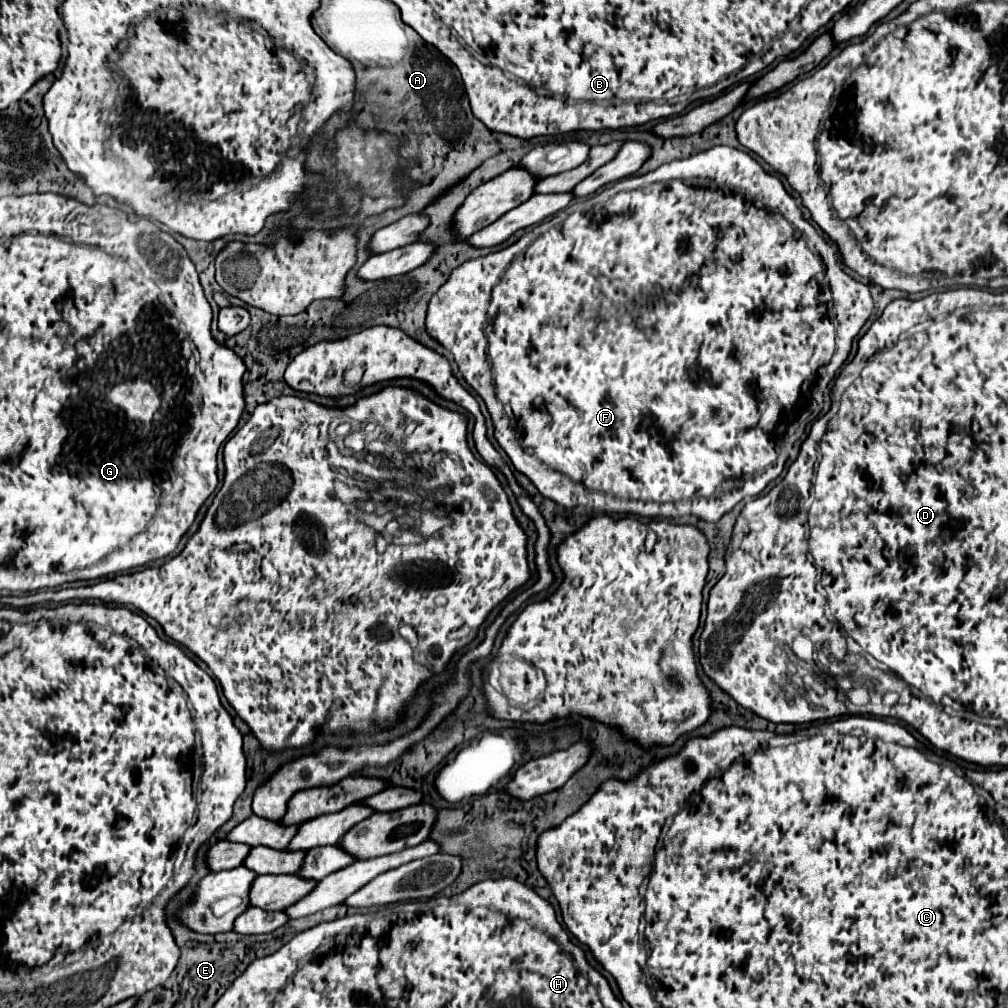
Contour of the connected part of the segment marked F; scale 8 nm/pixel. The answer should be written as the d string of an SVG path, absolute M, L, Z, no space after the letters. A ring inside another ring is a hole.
M717 145L717 147L711 147L711 149L707 149L707 151L701 151L701 153L697 153L697 155L691 155L691 157L687 157L687 159L679 159L679 161L671 161L671 163L665 163L665 165L661 165L661 167L659 167L659 169L655 169L655 171L651 171L651 173L645 173L645 174L643 174L643 175L637 175L637 176L633 176L633 177L627 177L627 178L625 178L625 179L623 179L623 180L621 180L621 181L619 181L619 182L617 182L617 183L615 183L615 184L613 184L613 185L611 185L611 186L608 186L608 187L606 187L606 188L604 188L604 189L603 189L603 190L601 190L601 191L600 191L600 192L599 192L599 193L596 193L596 194L595 194L595 195L594 195L594 196L592 196L592 197L591 197L591 199L587 199L587 201L575 201L575 203L573 203L573 205L569 205L569 207L567 207L567 209L563 209L563 211L559 211L559 213L557 213L557 215L555 215L555 217L551 217L551 219L549 219L549 221L545 221L545 223L541 223L541 225L537 225L537 227L533 227L533 229L531 229L531 231L527 231L527 233L525 233L525 235L521 235L521 237L519 237L519 239L517 239L517 241L515 241L515 243L513 243L513 245L509 245L509 247L505 247L505 249L501 249L501 251L493 251L493 253L489 253L489 255L485 255L485 257L477 257L477 259L469 259L469 261L465 261L465 265L459 265L459 267L457 267L457 269L455 269L455 271L453 271L453 273L451 273L451 277L449 277L449 281L447 281L447 283L445 283L445 285L443 285L443 287L441 287L441 289L439 289L439 291L437 291L437 293L435 293L435 295L433 295L433 297L431 297L431 301L429 301L429 311L427 311L427 323L425 323L425 325L427 325L427 333L429 333L429 335L431 335L431 337L435 337L435 339L437 339L437 341L439 341L439 343L441 343L441 345L443 345L443 347L445 347L445 349L449 349L449 351L451 351L451 353L453 353L453 357L455 357L455 361L457 361L457 365L458 365L458 367L459 367L459 370L460 370L460 373L461 373L461 375L462 375L462 377L463 377L463 378L464 378L464 380L465 380L465 381L467 381L467 383L469 383L469 385L471 385L471 387L473 387L473 389L475 389L475 391L477 391L477 393L479 393L479 395L481 395L481 397L483 397L483 401L485 401L485 405L487 405L487 409L489 409L489 413L491 413L491 419L493 419L493 425L495 425L495 439L497 439L497 443L499 443L499 445L501 445L501 449L503 449L503 451L505 451L505 453L507 453L507 455L509 455L509 459L511 459L511 463L513 463L513 465L515 465L515 469L517 469L517 471L521 471L521 473L523 473L523 475L527 475L527 477L529 477L529 479L531 479L531 481L533 481L533 485L535 485L535 487L537 487L537 489L539 489L539 493L541 493L541 495L543 495L543 497L547 497L547 499L553 499L553 501L557 501L557 503L559 503L559 505L563 505L563 507L565 507L565 509L575 509L575 507L595 507L595 511L597 511L597 513L599 513L599 511L601 511L601 513L617 513L617 515L625 515L625 513L637 513L637 515L643 515L643 517L683 517L683 515L693 515L693 517L697 517L697 519L703 519L703 521L709 521L709 523L717 523L717 521L719 521L719 519L721 519L721 517L723 517L723 515L725 515L725 513L729 513L729 511L731 511L731 509L733 509L733 507L735 507L735 505L737 505L737 503L739 503L739 501L743 501L743 499L745 499L745 497L755 497L755 495L759 495L759 493L761 493L761 491L763 491L763 489L765 489L765 487L767 487L767 485L769 485L769 483L771 483L771 481L773 481L773 479L777 479L777 477L779 477L779 475L781 475L781 471L783 471L783 468L784 468L784 465L785 465L785 463L786 463L786 460L787 460L787 451L783 451L783 447L785 447L785 449L791 449L791 447L793 447L793 437L795 437L795 435L801 435L801 433L807 433L807 427L809 427L809 423L811 423L811 421L813 421L813 419L815 419L815 417L817 417L817 413L819 413L819 411L821 411L821 409L819 409L819 405L817 405L817 399L815 399L815 395L813 395L813 393L819 393L819 385L817 385L817 381L819 381L819 377L821 377L821 373L823 373L823 375L825 375L825 371L823 371L823 369L827 369L827 367L829 367L829 369L827 369L827 375L829 375L829 381L831 381L831 379L835 379L835 377L836 377L836 375L837 375L837 372L838 372L838 371L839 371L839 365L843 365L843 363L845 363L845 359L847 359L847 357L849 357L849 351L851 351L851 343L853 343L853 339L855 339L855 335L857 335L857 333L859 333L859 331L861 331L861 327L863 327L863 323L865 323L865 321L867 321L867 319L869 319L869 315L871 315L871 313L873 313L873 299L871 299L871 293L869 293L869 287L867 287L867 285L863 285L863 283L859 283L859 281L855 281L855 279L853 279L853 277L849 277L849 275L847 275L847 273L845 273L845 271L843 271L843 269L841 269L841 263L839 263L839 257L837 257L837 250L838 250L838 249L837 249L837 246L836 246L836 245L835 245L835 244L833 244L833 243L829 243L829 242L827 242L827 241L826 241L826 240L825 240L825 239L824 239L824 238L823 238L823 237L822 237L822 235L819 235L819 233L817 233L817 231L815 231L815 227L811 227L811 225L809 225L809 223L807 223L807 221L805 221L805 219L803 219L803 213L801 213L801 209L799 209L799 205L797 205L797 200L796 200L796 199L793 199L793 197L791 197L791 195L789 195L789 193L787 193L787 191L785 191L785 187L784 187L784 186L783 186L783 183L782 183L782 182L781 182L781 181L780 181L780 179L779 179L779 178L778 178L778 177L777 177L777 176L775 176L775 175L773 175L773 174L770 174L770 173L765 173L765 171L763 171L763 169L761 169L761 165L759 165L759 163L757 163L757 161L755 161L755 159L753 159L753 157L751 157L751 155L749 155L749 153L745 153L745 151L737 151L737 149L733 149L733 147L725 147L725 145ZM809 235L811 235L811 243L815 243L815 251L811 251L811 249L809 249ZM807 383L811 383L811 385L817 385L817 387L815 387L815 389L811 389L811 393L809 393L809 397L807 397L807 407L805 407L805 399L801 399L801 391L803 391L803 385L807 385Z

